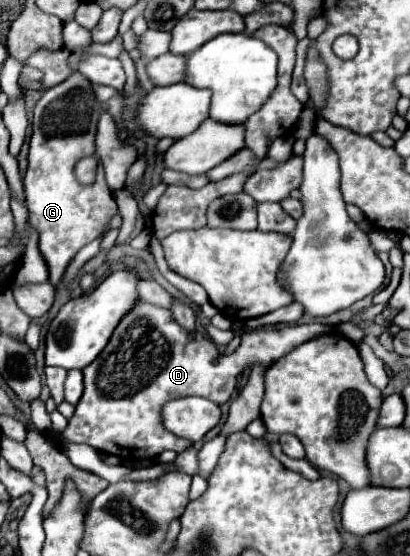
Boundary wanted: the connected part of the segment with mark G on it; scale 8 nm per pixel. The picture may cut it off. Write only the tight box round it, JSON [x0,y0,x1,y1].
[24,72,118,288]

